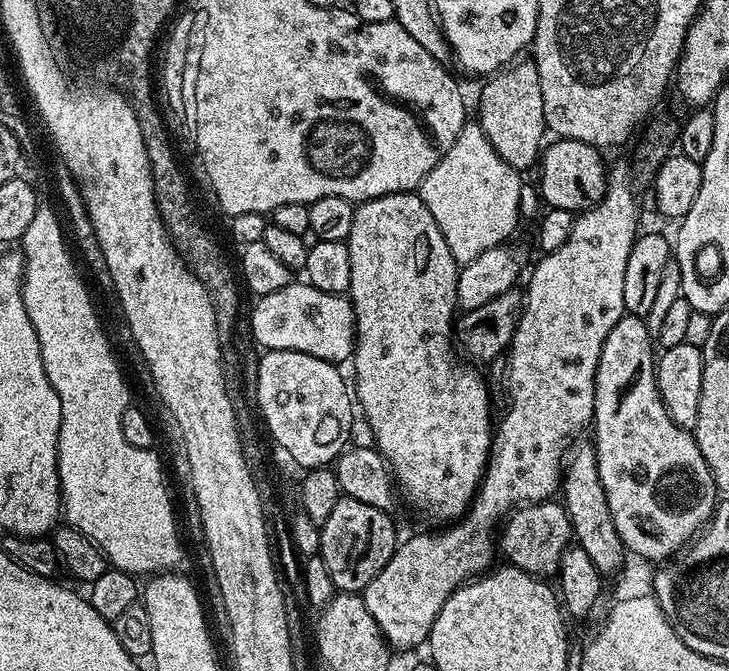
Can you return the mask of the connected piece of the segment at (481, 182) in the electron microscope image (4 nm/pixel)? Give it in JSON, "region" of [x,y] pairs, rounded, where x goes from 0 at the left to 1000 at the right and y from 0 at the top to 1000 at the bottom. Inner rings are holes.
{"region":[[[638,183],[636,192],[628,200],[628,206],[623,206],[623,218],[617,218],[617,224],[612,224],[612,230],[601,241],[601,247],[595,247],[595,253],[590,253],[590,259],[584,259],[584,265],[578,271],[573,289],[579,295],[579,301],[584,301],[584,313],[590,313],[590,319],[595,319],[595,331],[601,331],[601,343],[606,343],[606,355],[612,355],[612,367],[617,367],[617,379],[623,379],[627,395],[635,396],[650,389],[658,379],[672,373],[674,368],[690,365],[697,350],[708,340],[708,332],[715,332],[716,323],[712,313],[712,283],[716,276],[715,258],[698,247],[678,224],[678,218],[672,212],[672,206],[667,206],[667,200],[660,194],[657,183]]]}

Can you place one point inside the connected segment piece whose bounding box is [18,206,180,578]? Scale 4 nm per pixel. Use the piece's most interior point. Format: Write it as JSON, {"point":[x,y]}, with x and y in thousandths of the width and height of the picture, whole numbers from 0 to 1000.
{"point":[158,736]}

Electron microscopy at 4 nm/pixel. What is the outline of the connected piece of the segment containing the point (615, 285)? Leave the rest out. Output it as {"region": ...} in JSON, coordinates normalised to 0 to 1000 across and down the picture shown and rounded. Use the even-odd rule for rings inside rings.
{"region":[[[841,249],[837,256],[834,282],[829,285],[827,295],[813,310],[805,310],[804,314],[790,322],[787,343],[782,343],[782,355],[776,355],[776,362],[772,367],[765,367],[765,373],[748,376],[739,383],[742,387],[737,390],[735,401],[731,402],[730,413],[724,417],[724,429],[722,428],[719,435],[719,459],[713,465],[713,478],[705,492],[705,504],[700,514],[700,523],[694,531],[694,538],[697,537],[697,566],[702,571],[697,578],[697,615],[687,626],[684,621],[683,636],[679,639],[675,659],[675,678],[669,681],[669,702],[650,742],[650,750],[643,753],[643,759],[638,763],[634,773],[624,776],[616,785],[619,787],[616,791],[609,790],[601,796],[579,793],[573,799],[562,800],[561,805],[550,803],[543,812],[535,838],[529,838],[529,844],[524,844],[521,854],[499,876],[497,887],[502,909],[508,909],[513,927],[521,934],[521,943],[539,967],[571,966],[575,960],[578,964],[586,955],[590,939],[595,933],[595,924],[605,912],[606,903],[610,902],[617,885],[643,864],[668,854],[674,848],[674,844],[679,839],[676,836],[678,829],[683,826],[683,808],[679,799],[683,782],[704,760],[712,757],[715,751],[738,751],[746,747],[756,747],[770,732],[776,681],[781,678],[787,659],[797,654],[794,650],[805,638],[808,642],[815,632],[818,618],[815,611],[815,581],[818,580],[820,539],[826,534],[826,516],[831,516],[831,502],[837,498],[837,492],[842,492],[842,486],[848,486],[848,480],[859,468],[856,452],[853,450],[853,425],[856,416],[859,416],[859,385],[864,385],[867,364],[875,350],[872,332],[878,328],[878,310],[872,306],[872,292],[867,288],[867,280],[870,282],[870,274],[864,267],[863,258],[860,262],[853,252]]]}

